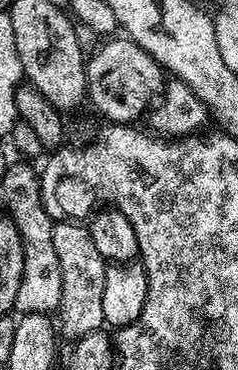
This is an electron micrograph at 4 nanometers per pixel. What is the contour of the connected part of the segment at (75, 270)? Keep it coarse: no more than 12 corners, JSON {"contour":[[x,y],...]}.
{"contour":[[54,222],[57,321],[71,339],[104,328],[108,262],[86,224]]}

